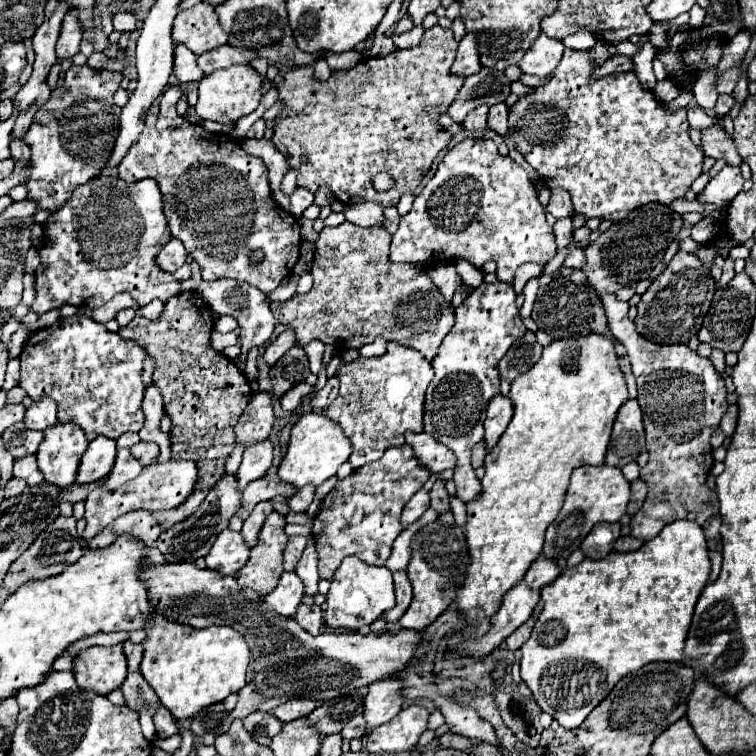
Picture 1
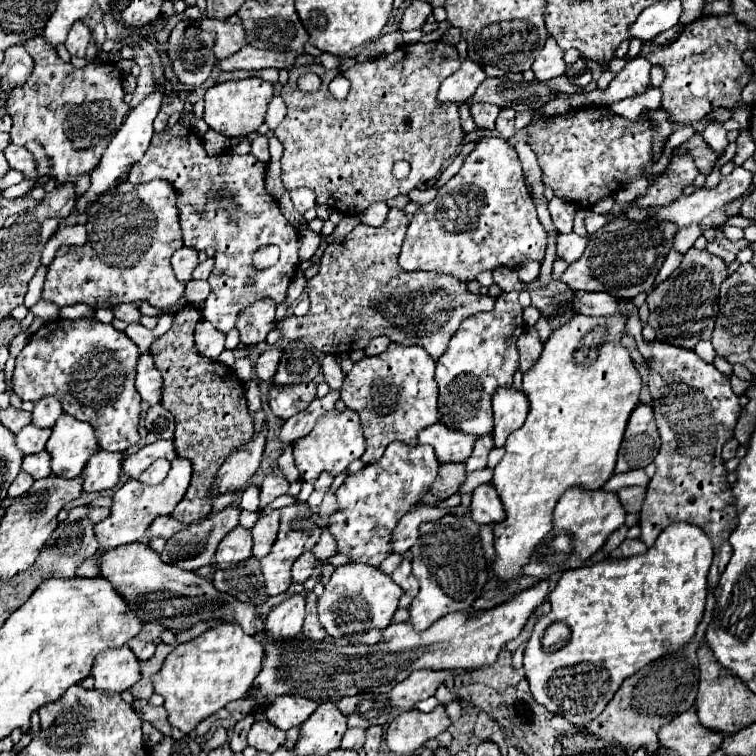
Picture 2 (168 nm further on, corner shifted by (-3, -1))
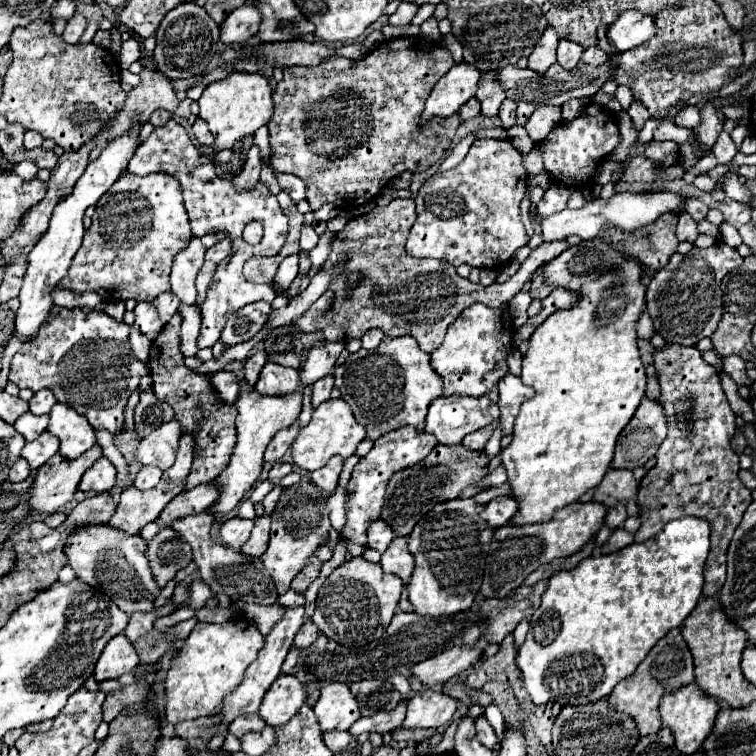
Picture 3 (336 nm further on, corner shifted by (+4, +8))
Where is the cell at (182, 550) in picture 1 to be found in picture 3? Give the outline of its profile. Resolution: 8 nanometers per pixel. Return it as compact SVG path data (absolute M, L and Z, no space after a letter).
M162 528L148 542L148 560L154 572L154 578L164 588L170 578L184 566L192 562L192 548L184 542L184 536L172 528Z

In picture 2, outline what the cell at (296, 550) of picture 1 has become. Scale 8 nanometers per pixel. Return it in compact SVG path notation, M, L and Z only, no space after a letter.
M311 551L303 553L293 565L293 581L295 583L305 583L313 575L315 563L317 563L317 559L315 559L315 555Z

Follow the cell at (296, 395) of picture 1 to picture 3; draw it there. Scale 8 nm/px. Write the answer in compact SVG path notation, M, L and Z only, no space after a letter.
M268 362L256 382L256 392L264 396L288 396L300 388L300 372Z

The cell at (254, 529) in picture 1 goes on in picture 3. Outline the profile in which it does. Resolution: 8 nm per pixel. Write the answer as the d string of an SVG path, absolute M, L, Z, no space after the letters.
M262 514L254 520L254 530L250 534L250 540L240 548L240 552L248 556L262 556L268 544L268 536L270 536L270 516Z

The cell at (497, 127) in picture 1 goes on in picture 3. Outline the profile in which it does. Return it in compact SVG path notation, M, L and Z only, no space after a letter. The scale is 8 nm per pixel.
M504 100L498 112L498 118L502 120L502 128L510 128L516 124L516 102L514 100Z

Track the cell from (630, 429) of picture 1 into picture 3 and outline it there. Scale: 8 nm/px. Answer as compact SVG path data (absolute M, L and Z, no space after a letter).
M644 398L632 420L618 436L612 466L614 468L642 466L648 458L656 454L664 438L666 438L664 408L660 402Z

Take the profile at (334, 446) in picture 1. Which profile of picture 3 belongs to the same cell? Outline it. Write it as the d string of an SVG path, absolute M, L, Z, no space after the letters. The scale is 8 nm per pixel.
M338 398L338 400L326 400L322 402L318 408L314 408L312 420L308 422L308 426L304 426L298 434L298 438L292 444L292 460L298 468L306 470L306 472L314 472L318 468L322 468L326 464L326 460L330 460L332 456L342 456L348 458L354 454L356 446L364 440L366 430L356 422L350 406Z

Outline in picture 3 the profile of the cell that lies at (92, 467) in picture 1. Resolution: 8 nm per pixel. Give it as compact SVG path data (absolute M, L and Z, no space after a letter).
M102 456L82 476L80 490L82 492L108 492L114 486L114 482L116 482L116 468L106 456Z

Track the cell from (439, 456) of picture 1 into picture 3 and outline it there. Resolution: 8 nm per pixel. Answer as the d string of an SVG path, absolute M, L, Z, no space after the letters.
M492 388L486 396L480 398L436 398L430 408L428 408L428 416L426 416L426 428L424 432L434 434L438 444L446 444L446 446L456 446L462 442L462 438L478 428L484 428L492 422L498 420L498 390Z

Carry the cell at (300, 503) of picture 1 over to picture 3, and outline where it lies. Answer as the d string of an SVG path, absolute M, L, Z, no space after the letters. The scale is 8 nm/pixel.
M334 456L328 460L328 464L324 468L318 468L314 472L310 472L310 480L316 488L320 488L324 494L330 494L336 484L338 484L338 474L342 470L342 458L340 456Z

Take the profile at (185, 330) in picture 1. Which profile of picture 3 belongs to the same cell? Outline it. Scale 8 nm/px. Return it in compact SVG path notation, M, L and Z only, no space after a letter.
M176 312L172 320L162 328L158 338L152 342L148 368L152 376L152 392L158 396L158 400L168 402L174 408L174 420L180 422L182 432L194 436L194 462L186 478L186 486L184 486L186 492L202 482L214 480L218 472L222 472L230 462L236 446L234 422L238 410L234 404L226 404L220 400L218 392L214 390L206 374L198 374L186 368L184 354L180 352L180 324L182 324L182 316Z

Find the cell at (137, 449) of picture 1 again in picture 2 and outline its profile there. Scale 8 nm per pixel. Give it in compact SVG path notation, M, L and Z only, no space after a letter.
M159 459L147 471L141 473L139 481L145 483L145 485L157 485L157 483L161 483L167 477L167 473L169 473L169 461L167 459Z

